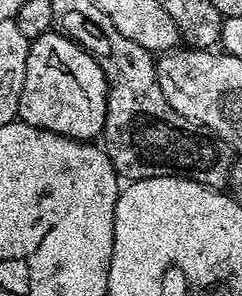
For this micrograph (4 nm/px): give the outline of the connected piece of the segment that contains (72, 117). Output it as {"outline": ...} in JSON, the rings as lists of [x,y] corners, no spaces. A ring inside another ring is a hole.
{"outline":[[[55,29],[30,40],[18,118],[70,139],[95,141],[102,136],[106,116],[107,78],[94,55]]]}

